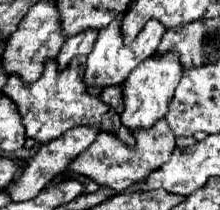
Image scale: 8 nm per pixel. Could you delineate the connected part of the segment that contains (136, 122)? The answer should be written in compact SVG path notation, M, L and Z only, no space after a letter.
M172 50L172 54L160 54L160 58L156 56L146 58L136 70L130 72L130 76L124 82L126 110L122 112L122 124L128 126L130 130L138 130L138 128L150 128L156 120L164 118L174 88L180 82L180 76L182 76L182 66L180 62L176 62L176 50Z

